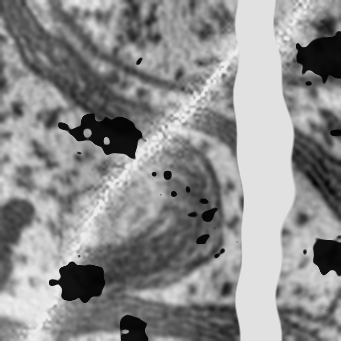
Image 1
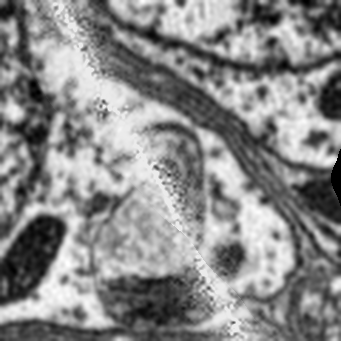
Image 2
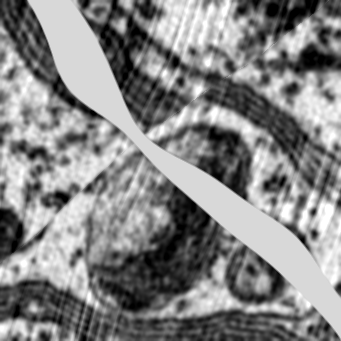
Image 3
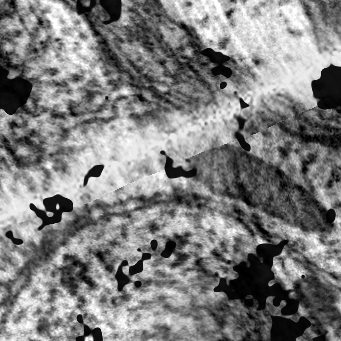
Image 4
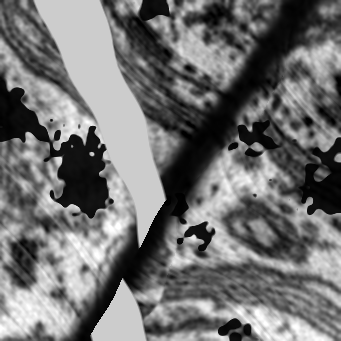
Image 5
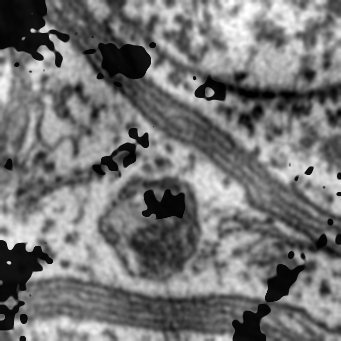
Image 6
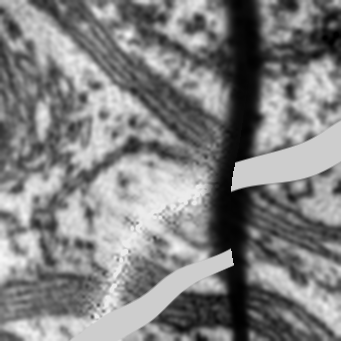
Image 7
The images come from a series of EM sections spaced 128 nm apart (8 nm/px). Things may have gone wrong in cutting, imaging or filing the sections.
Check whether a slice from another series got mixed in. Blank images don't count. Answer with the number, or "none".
4

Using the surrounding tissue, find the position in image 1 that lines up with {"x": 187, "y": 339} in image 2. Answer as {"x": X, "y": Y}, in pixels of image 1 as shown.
{"x": 139, "y": 303}

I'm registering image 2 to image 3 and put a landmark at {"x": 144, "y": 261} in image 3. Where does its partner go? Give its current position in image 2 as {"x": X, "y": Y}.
{"x": 172, "y": 276}

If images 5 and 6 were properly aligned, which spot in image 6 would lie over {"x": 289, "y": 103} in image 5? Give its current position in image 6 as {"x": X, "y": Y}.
{"x": 290, "y": 149}

